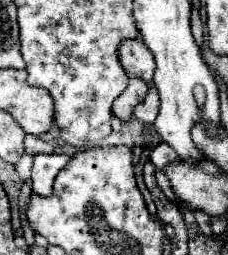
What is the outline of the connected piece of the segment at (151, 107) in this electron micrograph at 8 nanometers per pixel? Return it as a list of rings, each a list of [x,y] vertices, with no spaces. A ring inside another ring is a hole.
[[[151,86],[149,92],[147,92],[147,96],[145,96],[145,100],[135,106],[133,118],[139,120],[139,122],[143,122],[143,124],[153,124],[157,112],[159,112],[159,94],[157,94],[155,86]]]

